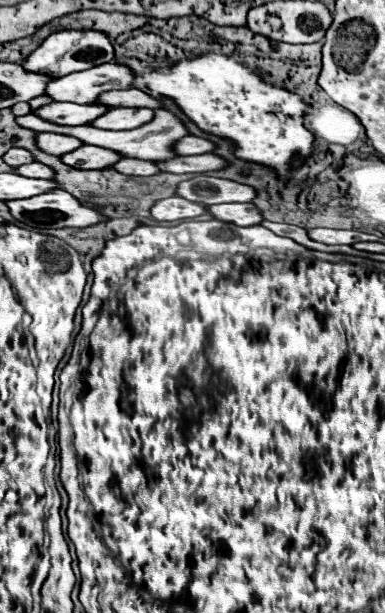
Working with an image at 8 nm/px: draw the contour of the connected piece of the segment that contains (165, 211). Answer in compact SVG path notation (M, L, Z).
M172 195L166 199L160 199L152 207L152 217L156 221L180 221L180 219L194 219L208 213L208 207L196 201L188 201L184 197Z

